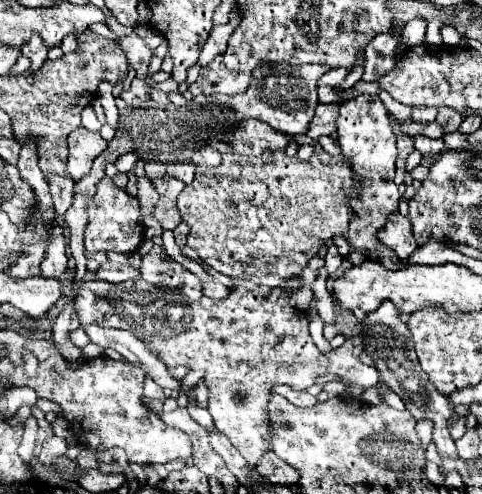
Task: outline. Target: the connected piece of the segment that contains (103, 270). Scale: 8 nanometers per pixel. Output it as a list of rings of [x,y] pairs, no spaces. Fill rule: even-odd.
[[[104,263],[96,271],[96,277],[108,283],[124,283],[128,279],[138,279],[140,273],[132,269],[130,265],[118,265],[118,263]]]

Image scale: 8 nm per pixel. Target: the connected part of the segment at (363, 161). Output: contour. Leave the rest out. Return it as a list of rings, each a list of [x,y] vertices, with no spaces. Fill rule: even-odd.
[[[360,95],[340,105],[340,117],[336,125],[342,155],[348,159],[354,177],[360,181],[360,189],[354,189],[354,193],[350,193],[350,207],[354,209],[354,217],[350,219],[350,227],[344,233],[344,238],[350,247],[368,255],[368,259],[376,259],[386,269],[396,271],[398,257],[394,249],[378,241],[378,229],[386,225],[390,213],[398,211],[400,203],[398,185],[394,183],[394,163],[398,157],[398,149],[396,149],[396,135],[388,119],[388,111],[380,101],[380,97]]]

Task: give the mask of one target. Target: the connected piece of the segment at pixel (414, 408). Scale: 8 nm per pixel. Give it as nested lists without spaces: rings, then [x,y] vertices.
[[[384,301],[376,311],[366,315],[366,319],[362,321],[362,347],[374,359],[374,365],[376,361],[388,361],[380,371],[380,377],[402,397],[406,409],[410,409],[416,419],[430,419],[434,423],[434,443],[442,457],[442,471],[444,473],[452,471],[456,459],[456,447],[454,447],[454,439],[450,437],[450,431],[446,429],[446,423],[454,413],[454,405],[446,395],[440,395],[434,389],[434,385],[430,385],[430,381],[426,381],[426,373],[422,373],[422,367],[418,365],[414,353],[414,343],[410,341],[410,331],[406,323],[400,321],[400,313],[394,303]]]

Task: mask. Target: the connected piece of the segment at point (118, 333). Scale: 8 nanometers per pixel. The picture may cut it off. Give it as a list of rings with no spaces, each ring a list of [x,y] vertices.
[[[88,325],[88,327],[84,327],[84,331],[88,333],[92,343],[96,343],[96,345],[100,345],[104,349],[108,349],[108,347],[116,349],[126,361],[140,367],[146,373],[146,377],[154,379],[162,389],[184,391],[182,381],[172,377],[168,373],[164,361],[152,349],[148,349],[148,345],[144,341],[134,337],[130,331],[104,329],[100,325]]]

